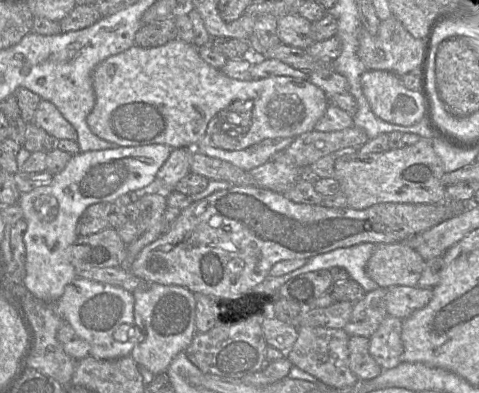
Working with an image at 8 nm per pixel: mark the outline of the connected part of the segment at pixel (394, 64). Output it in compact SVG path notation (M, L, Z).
M395 17L380 21L379 28L376 34L370 34L362 27L359 34L359 45L357 55L364 64L366 70L382 70L402 76L413 71L421 73L427 59L429 46L425 41L414 38Z

